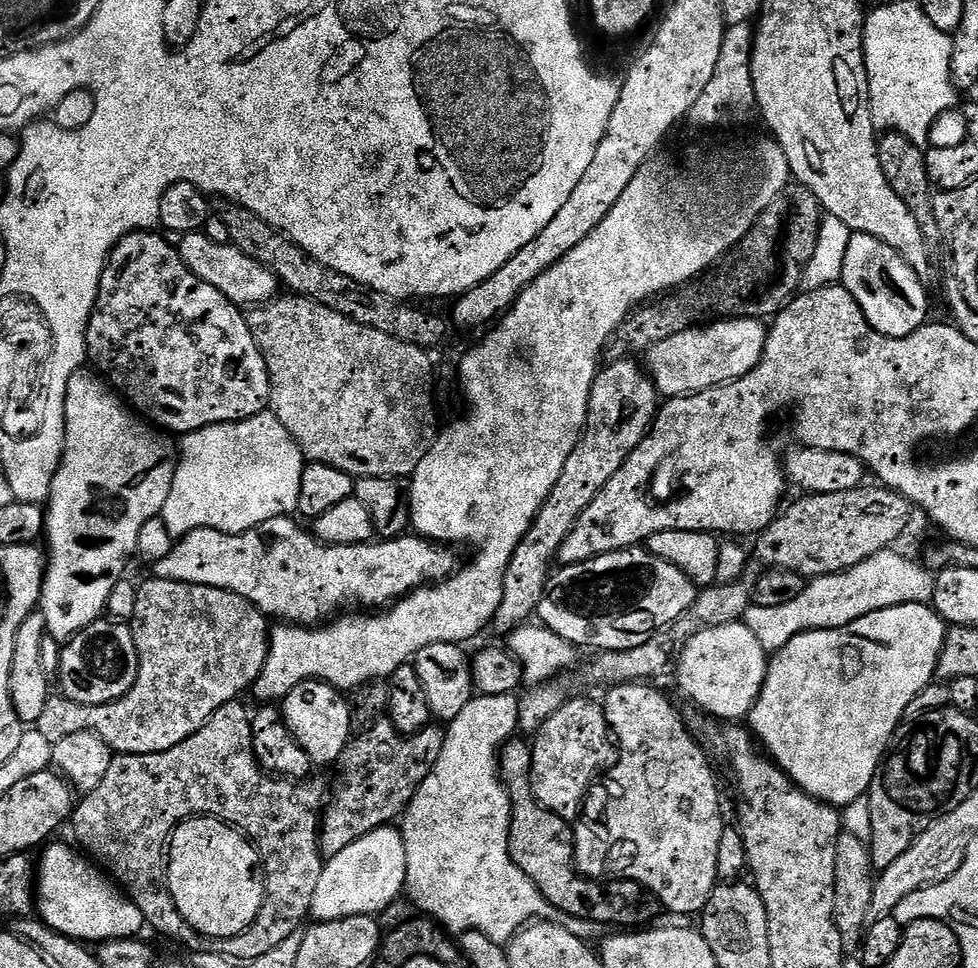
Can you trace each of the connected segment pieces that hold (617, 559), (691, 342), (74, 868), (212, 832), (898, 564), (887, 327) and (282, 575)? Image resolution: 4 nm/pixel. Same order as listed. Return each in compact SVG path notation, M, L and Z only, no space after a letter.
M644 546L624 548L620 552L607 552L601 556L590 558L581 564L563 565L559 570L553 571L548 577L548 585L542 594L542 602L536 611L539 623L543 627L549 628L554 634L558 634L558 638L566 638L568 642L575 644L577 649L596 648L592 650L595 650L597 653L634 650L634 646L642 646L651 636L656 635L657 632L668 627L669 624L673 624L683 612L690 610L690 606L696 601L696 593L698 591L696 585L690 582L690 578L686 578L686 574L682 574L682 570L678 570L678 566L670 566L670 562L662 562L662 558L650 554L647 547Z
M743 314L737 315L735 318L724 319L728 320L720 320L717 324L710 325L709 328L702 328L703 326L690 327L684 333L676 334L666 341L658 342L653 348L647 350L648 364L646 363L646 368L652 377L652 381L656 384L657 393L661 397L693 396L695 392L721 388L723 384L729 384L746 374L750 374L750 370L754 370L754 366L758 366L768 337L768 328L765 321Z
M49 843L39 853L39 855L41 854L40 864L38 860L34 868L35 911L38 913L39 919L54 931L61 932L71 940L81 942L131 940L139 937L140 931L145 931L146 928L142 910L138 910L138 906L134 906L134 902L128 899L123 891L87 855L81 854L75 847L67 848L64 844L56 843Z
M213 816L189 817L169 836L165 880L176 909L201 936L236 937L248 929L265 896L259 852L239 829Z
M885 550L858 562L858 566L850 566L845 572L835 572L829 576L818 576L809 579L804 585L802 594L794 598L794 602L786 602L786 606L758 606L753 603L746 610L742 623L758 638L762 650L769 654L775 654L794 638L803 632L817 632L827 628L841 628L858 618L862 618L871 612L886 610L890 606L902 606L903 604L931 605L934 598L935 575L923 563L915 564L904 556L899 556L896 550Z
M857 232L850 238L850 244L845 252L842 283L845 288L850 290L850 294L854 294L858 306L862 306L870 326L882 334L894 338L906 338L910 334L917 332L929 319L928 292L924 289L925 281L893 248L886 246L886 242L882 242L870 234Z
M292 516L270 518L270 522L262 522L257 528L245 532L219 532L209 528L194 530L179 537L173 543L170 554L166 554L166 558L154 566L155 579L230 590L249 600L269 618L277 616L280 619L277 621L292 626L320 626L335 617L343 604L352 604L357 600L364 607L361 609L380 610L421 585L428 586L448 579L458 568L456 556L452 553L455 551L451 547L415 534L366 544L323 544L309 529L307 532L299 528L294 521Z

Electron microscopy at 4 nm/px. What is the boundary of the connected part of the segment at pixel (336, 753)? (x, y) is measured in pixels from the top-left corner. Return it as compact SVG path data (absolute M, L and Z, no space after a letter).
M307 680L294 686L294 690L290 690L290 694L284 697L282 711L286 726L302 750L310 754L313 765L335 765L340 755L348 749L348 742L354 735L354 721L349 697L341 689L325 684L322 680Z

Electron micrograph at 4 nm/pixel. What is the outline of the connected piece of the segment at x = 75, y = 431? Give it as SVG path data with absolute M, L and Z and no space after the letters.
M82 366L70 378L66 386L66 402L64 403L64 453L60 459L58 470L54 474L52 489L46 501L46 571L44 573L44 589L40 595L39 611L44 613L47 635L55 638L60 644L67 643L72 637L79 633L86 626L101 619L108 607L110 593L114 586L125 579L128 568L128 559L136 556L138 546L138 530L150 522L150 518L161 515L166 506L166 498L170 498L170 486L174 482L176 465L178 463L178 452L167 440L169 437L163 431L157 430L147 419L141 418L91 367Z

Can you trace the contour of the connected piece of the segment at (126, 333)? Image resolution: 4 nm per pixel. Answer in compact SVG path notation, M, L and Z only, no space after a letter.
M156 230L131 232L129 236L123 236L114 246L111 254L108 255L108 265L104 267L104 273L100 279L98 298L88 323L88 360L94 365L95 371L141 417L147 418L153 425L159 426L169 433L197 432L206 426L237 424L239 420L254 418L259 412L265 411L269 407L272 387L266 370L266 362L254 342L254 334L250 334L250 326L245 313L218 290L214 290L214 286L202 282L202 278L195 276L186 266L186 262L182 262L179 247L173 241L171 244L170 241L163 240L163 238L168 239Z

